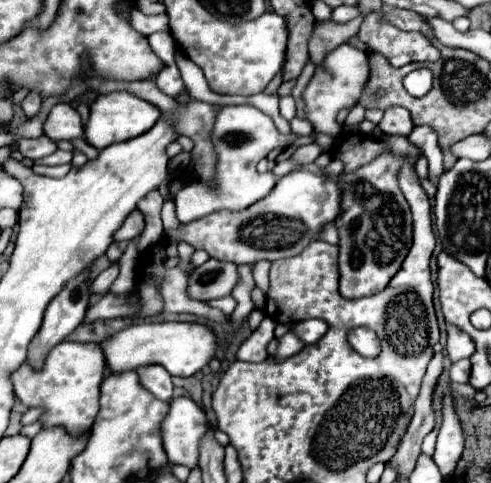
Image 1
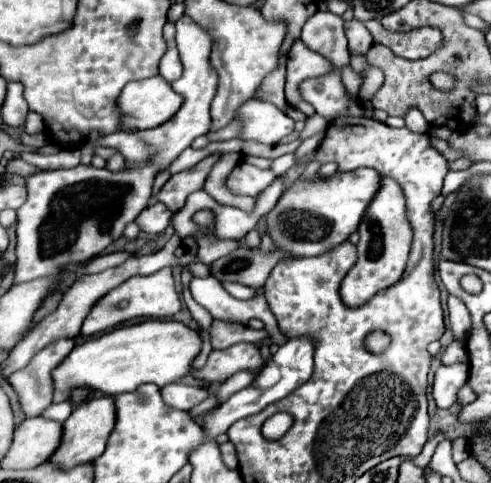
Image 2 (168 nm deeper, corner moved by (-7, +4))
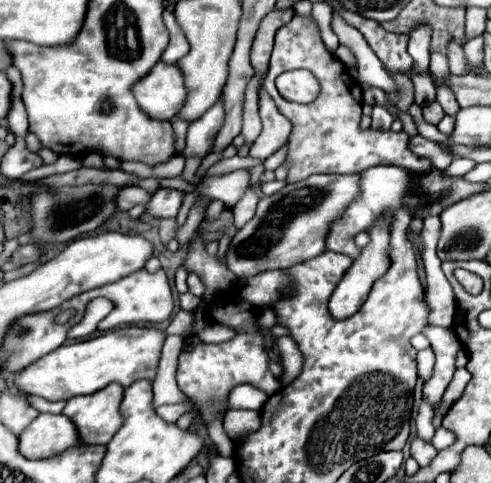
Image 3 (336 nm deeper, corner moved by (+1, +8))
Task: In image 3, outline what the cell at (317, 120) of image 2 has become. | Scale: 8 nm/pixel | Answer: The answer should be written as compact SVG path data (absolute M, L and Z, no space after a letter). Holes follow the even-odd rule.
M286 144L280 148L280 150L276 150L276 154L272 154L272 156L268 156L266 160L264 160L264 168L266 170L276 170L282 162L284 162L284 158L286 158Z

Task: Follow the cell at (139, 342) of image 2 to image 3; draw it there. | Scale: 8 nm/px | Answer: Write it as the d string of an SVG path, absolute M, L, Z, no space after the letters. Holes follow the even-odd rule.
M132 326L124 330L110 330L96 338L62 344L48 356L26 366L16 376L16 386L32 396L42 396L46 400L70 400L80 394L94 394L116 382L128 388L136 380L154 380L160 352L166 340L166 332L152 326Z

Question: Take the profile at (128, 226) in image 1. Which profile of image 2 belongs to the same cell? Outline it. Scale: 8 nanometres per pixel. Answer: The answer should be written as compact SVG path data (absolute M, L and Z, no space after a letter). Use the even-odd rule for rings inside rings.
M158 202L146 206L144 212L140 212L140 216L136 218L136 224L148 234L162 234L170 224L170 220L172 220L172 210Z

